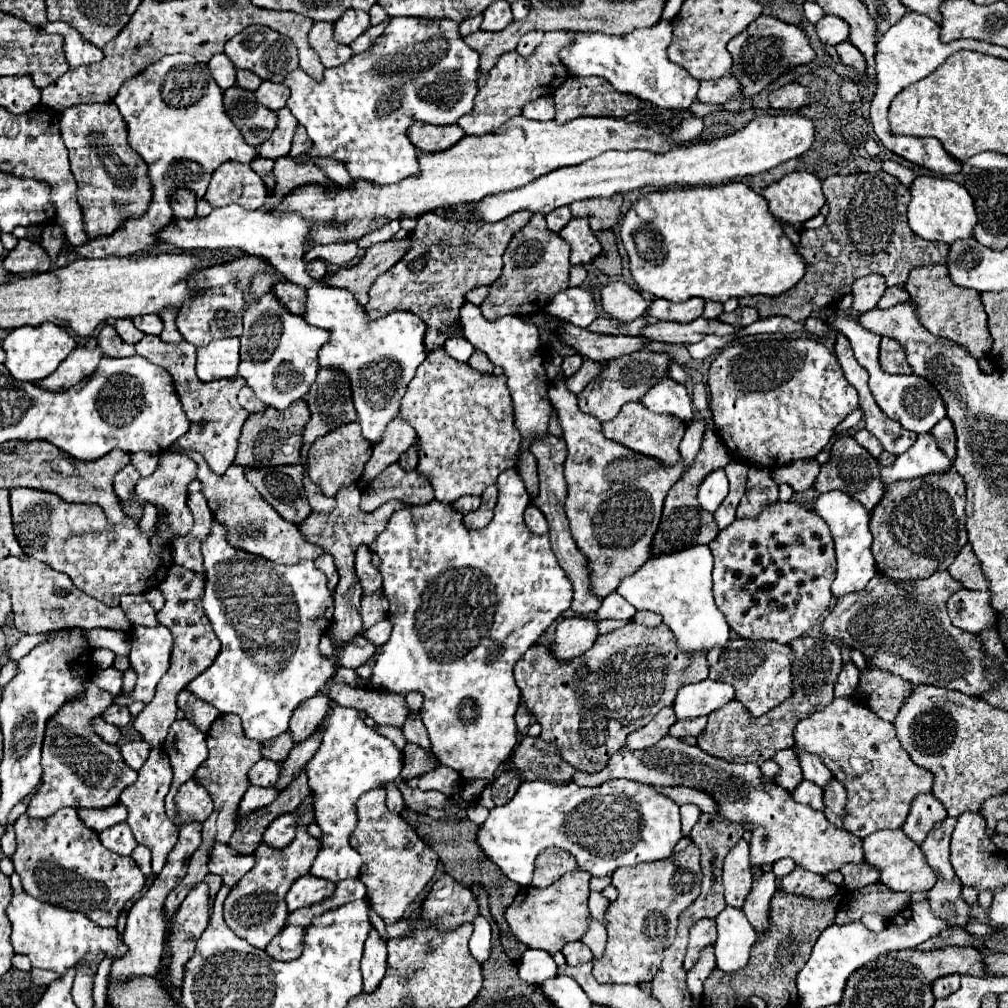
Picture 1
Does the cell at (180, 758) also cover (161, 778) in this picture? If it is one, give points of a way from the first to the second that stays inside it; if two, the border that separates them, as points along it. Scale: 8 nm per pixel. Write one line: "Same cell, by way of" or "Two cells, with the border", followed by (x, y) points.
Two cells, with the border (162, 749), (169, 756), (173, 771), (173, 779), (169, 793), (164, 801), (164, 807), (167, 816), (174, 823), (177, 823)

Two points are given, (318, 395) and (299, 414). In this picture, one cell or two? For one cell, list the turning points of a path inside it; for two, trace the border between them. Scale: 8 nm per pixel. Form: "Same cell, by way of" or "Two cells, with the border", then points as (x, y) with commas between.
Two cells, with the border (302, 463), (301, 450), (303, 447), (303, 434), (305, 433), (305, 426), (309, 423), (310, 420), (309, 405), (307, 404), (307, 401), (304, 399)

